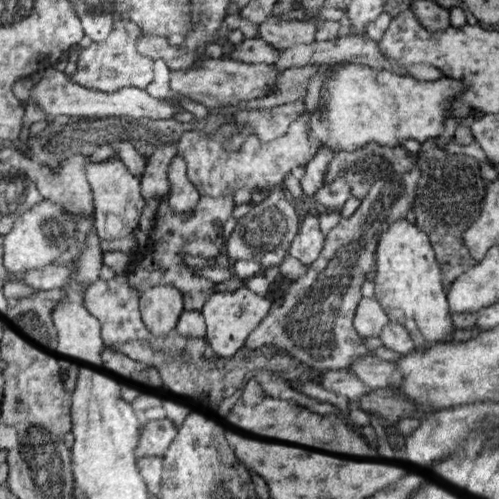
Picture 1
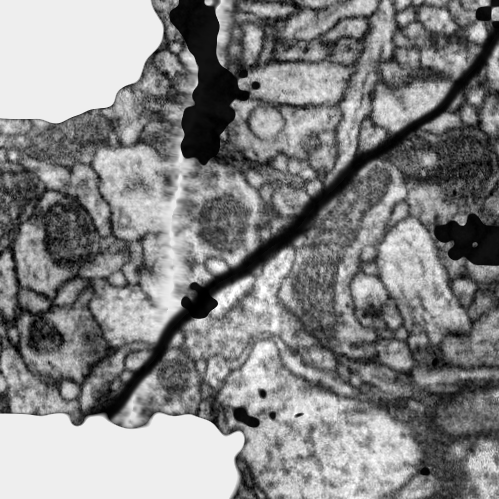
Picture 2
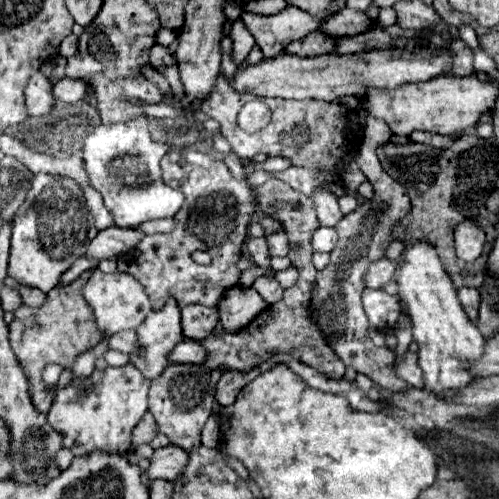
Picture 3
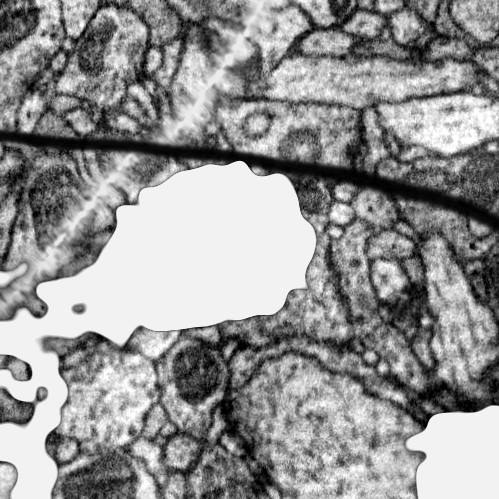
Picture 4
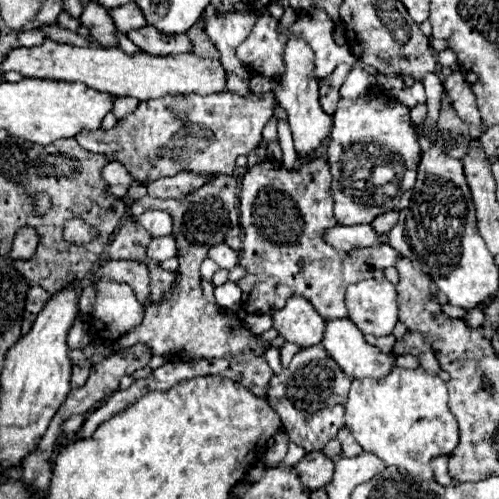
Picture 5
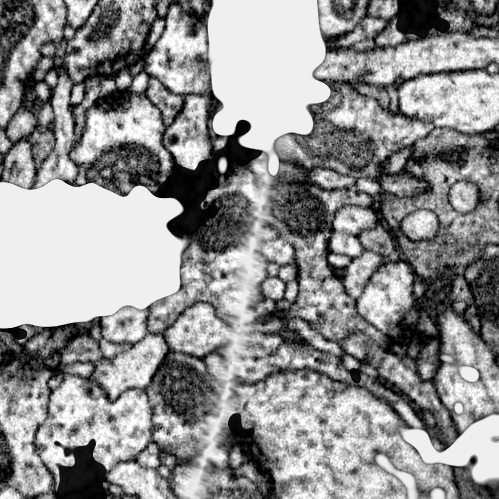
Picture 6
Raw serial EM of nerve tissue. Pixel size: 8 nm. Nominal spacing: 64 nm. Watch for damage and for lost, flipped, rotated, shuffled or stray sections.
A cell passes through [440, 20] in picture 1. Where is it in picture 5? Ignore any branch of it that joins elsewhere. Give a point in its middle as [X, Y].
[93, 16]

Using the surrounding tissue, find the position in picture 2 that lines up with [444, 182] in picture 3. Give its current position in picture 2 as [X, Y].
[439, 171]

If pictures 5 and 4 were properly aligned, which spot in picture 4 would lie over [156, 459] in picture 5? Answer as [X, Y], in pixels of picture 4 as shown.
[348, 448]

